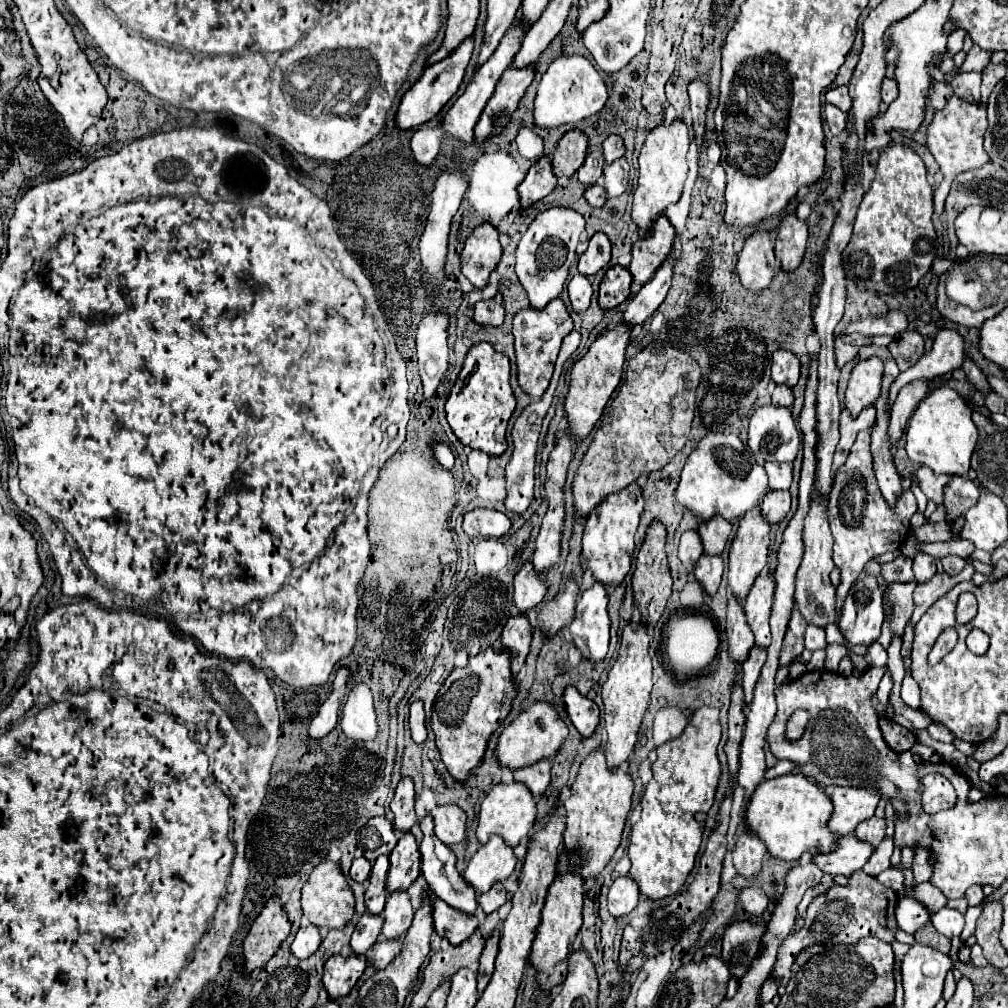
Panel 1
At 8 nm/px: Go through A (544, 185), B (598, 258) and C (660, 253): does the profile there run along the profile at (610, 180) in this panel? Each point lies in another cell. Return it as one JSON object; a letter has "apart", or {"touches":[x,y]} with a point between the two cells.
{"A":"apart","B":"apart","C":"apart"}

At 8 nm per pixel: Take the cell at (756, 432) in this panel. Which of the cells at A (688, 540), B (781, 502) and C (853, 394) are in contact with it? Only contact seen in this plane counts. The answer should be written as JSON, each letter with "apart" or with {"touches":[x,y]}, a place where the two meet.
{"A":"apart","B":"apart","C":"apart"}

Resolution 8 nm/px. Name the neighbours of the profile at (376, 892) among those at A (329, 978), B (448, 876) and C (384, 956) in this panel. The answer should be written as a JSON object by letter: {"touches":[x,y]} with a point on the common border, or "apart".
{"A":"apart","B":"apart","C":"apart"}

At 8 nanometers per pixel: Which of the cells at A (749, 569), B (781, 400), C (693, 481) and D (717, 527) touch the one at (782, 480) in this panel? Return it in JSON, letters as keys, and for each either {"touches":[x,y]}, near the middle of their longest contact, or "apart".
{"A":"apart","B":"apart","C":{"touches":[767,477]},"D":"apart"}

